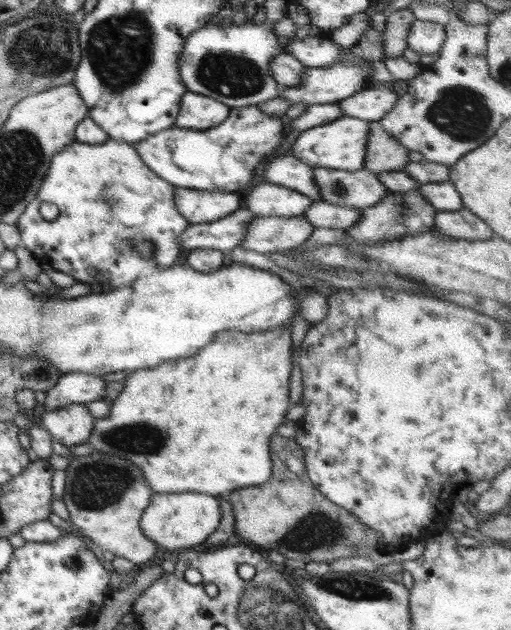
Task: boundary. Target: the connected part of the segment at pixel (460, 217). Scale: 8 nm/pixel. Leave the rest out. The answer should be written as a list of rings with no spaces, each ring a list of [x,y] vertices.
[[[466,208],[459,211],[437,211],[431,228],[457,240],[489,240],[494,236],[487,223]]]

